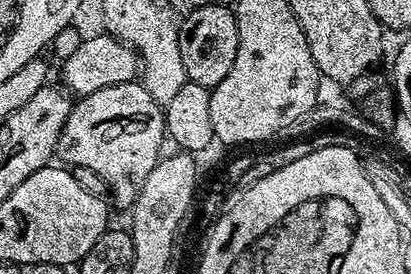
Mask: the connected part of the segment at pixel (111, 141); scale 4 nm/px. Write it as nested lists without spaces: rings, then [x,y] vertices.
[[[134,80],[78,97],[59,132],[55,154],[66,167],[91,168],[103,180],[111,202],[113,197],[112,205],[129,208],[139,196],[143,180],[162,157],[161,141],[166,138],[162,107],[140,81]]]

